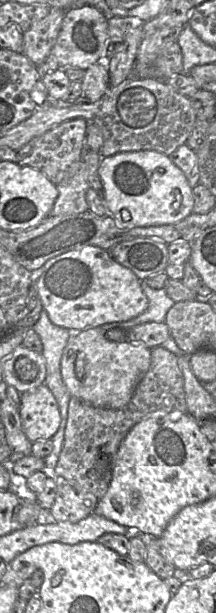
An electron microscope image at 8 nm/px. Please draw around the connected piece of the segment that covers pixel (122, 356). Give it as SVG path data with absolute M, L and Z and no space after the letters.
M100 327L73 332L61 358L62 379L71 396L96 407L120 409L132 398L135 388L150 367L151 349L130 341L114 342L106 338Z

